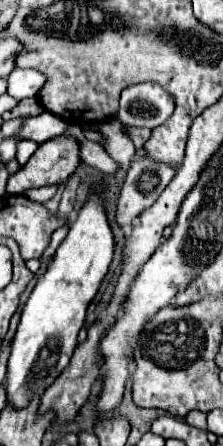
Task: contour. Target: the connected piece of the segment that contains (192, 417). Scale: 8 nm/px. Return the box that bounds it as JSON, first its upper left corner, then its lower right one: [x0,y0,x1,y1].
[185,410,207,430]

